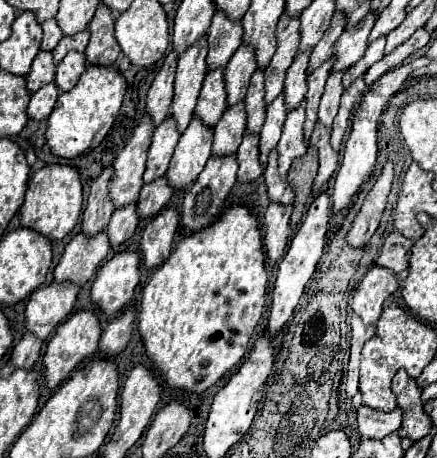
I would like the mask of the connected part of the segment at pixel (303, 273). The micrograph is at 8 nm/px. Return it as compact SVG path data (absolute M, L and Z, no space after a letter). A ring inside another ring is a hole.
M323 190L309 206L297 234L293 236L285 258L279 264L279 272L277 272L277 280L275 280L275 288L273 288L273 306L271 306L271 316L269 316L269 330L271 334L277 334L287 320L293 316L293 310L305 290L305 284L309 282L309 278L315 272L315 266L323 254L323 246L325 246L325 232L327 232L327 224L329 224L329 210L331 210L331 202L329 202L329 194Z

